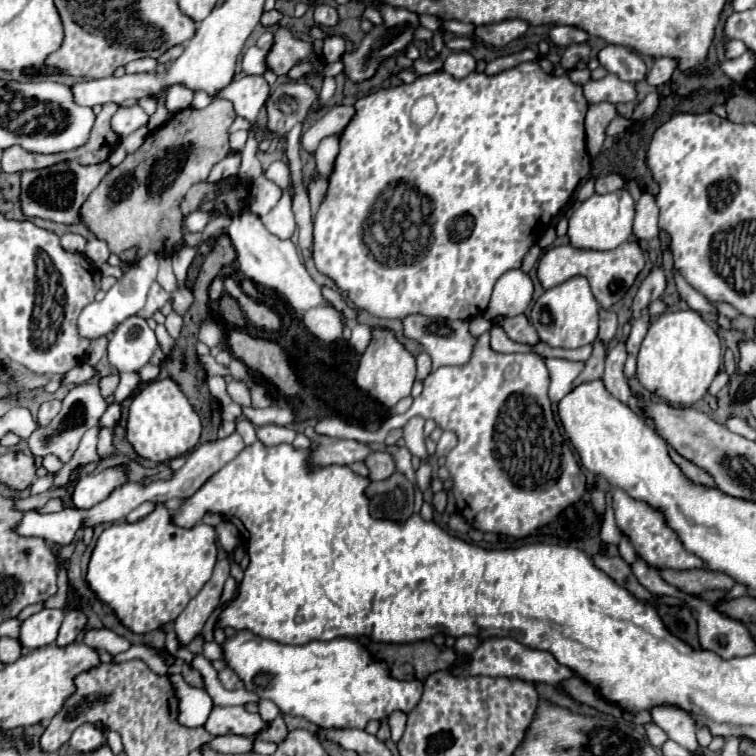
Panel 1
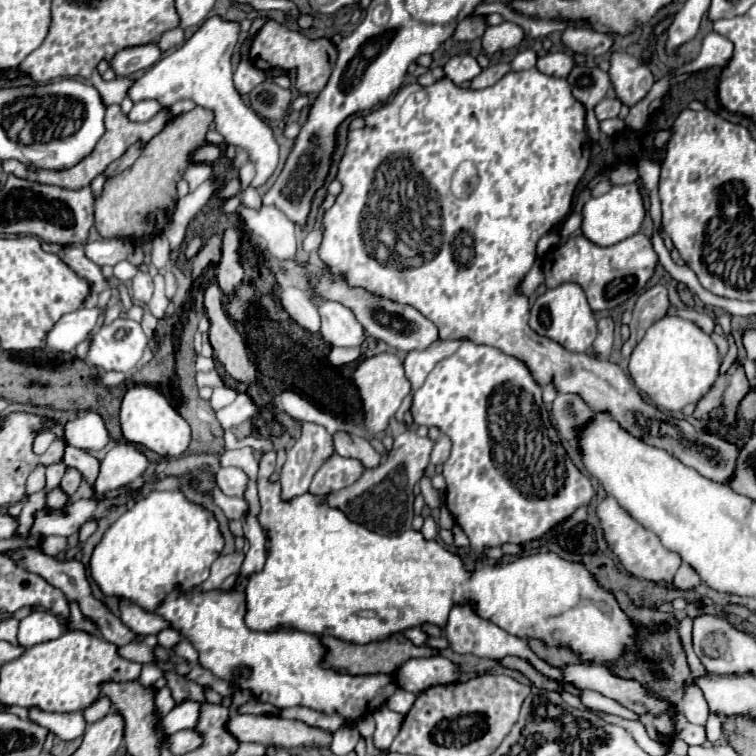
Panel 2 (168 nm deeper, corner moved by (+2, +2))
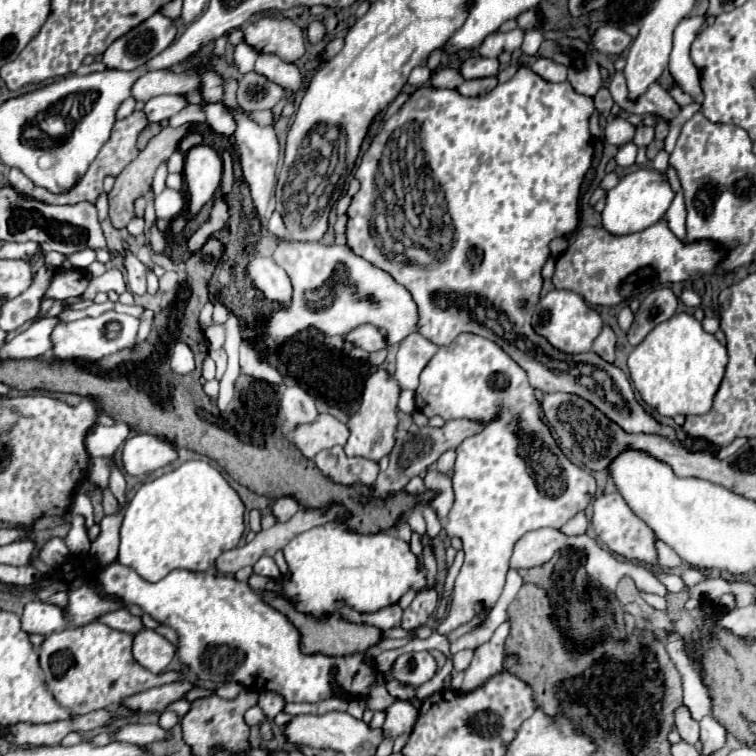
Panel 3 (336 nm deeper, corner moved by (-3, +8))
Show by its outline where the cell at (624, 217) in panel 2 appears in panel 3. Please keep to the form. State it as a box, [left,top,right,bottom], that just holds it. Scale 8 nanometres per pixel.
[601,167,675,235]

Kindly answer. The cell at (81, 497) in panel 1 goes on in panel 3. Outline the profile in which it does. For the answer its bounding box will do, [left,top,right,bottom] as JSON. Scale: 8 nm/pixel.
[121,433,177,475]

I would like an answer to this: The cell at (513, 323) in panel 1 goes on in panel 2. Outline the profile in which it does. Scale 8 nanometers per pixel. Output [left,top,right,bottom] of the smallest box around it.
[318,67,740,485]

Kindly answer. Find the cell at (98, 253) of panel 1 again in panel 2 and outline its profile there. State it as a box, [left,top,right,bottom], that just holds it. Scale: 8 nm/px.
[84,239,130,267]

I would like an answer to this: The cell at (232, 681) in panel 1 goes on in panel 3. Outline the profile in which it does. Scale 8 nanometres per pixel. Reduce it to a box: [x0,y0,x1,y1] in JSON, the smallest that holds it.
[39,621,183,715]

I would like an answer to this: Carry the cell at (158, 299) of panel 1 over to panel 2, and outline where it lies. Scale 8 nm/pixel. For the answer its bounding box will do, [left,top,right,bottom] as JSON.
[132,271,154,303]

